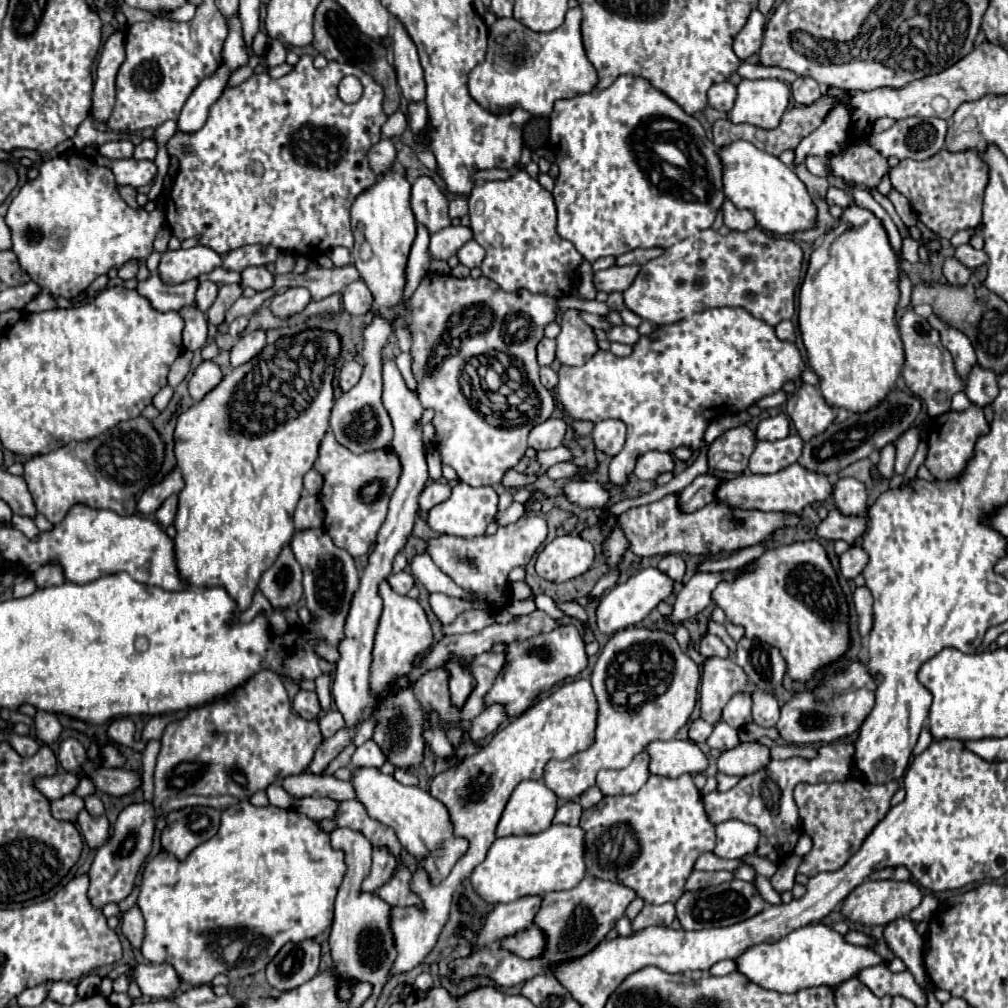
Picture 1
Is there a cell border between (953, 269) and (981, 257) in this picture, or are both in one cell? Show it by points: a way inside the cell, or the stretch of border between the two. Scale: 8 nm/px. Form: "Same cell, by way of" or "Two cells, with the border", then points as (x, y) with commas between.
Two cells, with the border (955, 255), (957, 258), (959, 258), (961, 262), (963, 262), (964, 265), (967, 265), (973, 272)

